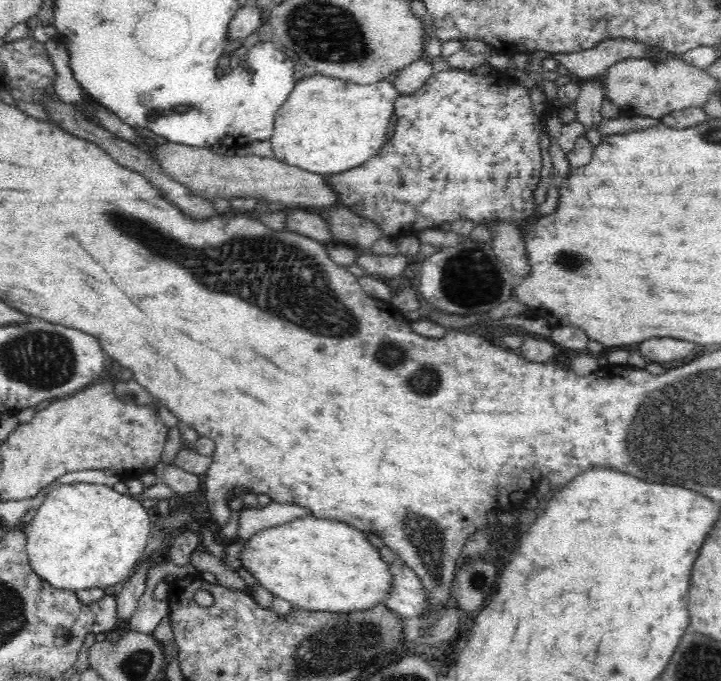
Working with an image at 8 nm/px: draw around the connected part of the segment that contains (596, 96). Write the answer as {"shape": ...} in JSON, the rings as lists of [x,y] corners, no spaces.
{"shape":[[[592,78],[582,86],[578,97],[572,104],[577,114],[577,120],[585,128],[585,137],[592,143],[592,146],[600,146],[604,136],[598,131],[598,124],[603,119],[600,113],[600,106],[605,99],[605,86],[603,78]]]}

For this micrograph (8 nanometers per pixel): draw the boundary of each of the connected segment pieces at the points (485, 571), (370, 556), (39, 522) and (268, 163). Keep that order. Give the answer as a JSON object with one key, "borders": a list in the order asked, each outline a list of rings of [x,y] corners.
{"borders":[[[[470,560],[458,568],[450,587],[453,602],[464,612],[478,610],[494,592],[498,572],[484,560]]],[[[308,516],[268,528],[243,544],[243,568],[246,568],[254,578],[258,578],[258,586],[264,587],[275,597],[290,602],[293,610],[304,609],[336,614],[372,610],[378,604],[384,604],[384,598],[392,586],[389,564],[383,560],[379,549],[370,543],[363,531],[340,520]]],[[[72,482],[49,492],[36,516],[22,524],[22,530],[27,537],[27,553],[32,571],[56,588],[78,591],[117,587],[126,582],[134,574],[139,558],[149,542],[152,526],[148,510],[130,494],[118,493],[112,487],[102,484]]],[[[180,143],[154,144],[153,156],[172,179],[186,185],[197,197],[214,198],[254,197],[272,206],[281,202],[288,208],[300,207],[320,210],[338,203],[336,191],[326,182],[326,176],[296,168],[280,160],[258,156],[220,156],[208,147],[194,147]]]]}

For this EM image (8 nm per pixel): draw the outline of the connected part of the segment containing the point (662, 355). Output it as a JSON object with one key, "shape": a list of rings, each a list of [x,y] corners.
{"shape":[[[652,338],[644,340],[638,350],[648,362],[672,362],[672,360],[684,360],[690,352],[694,352],[694,342],[682,342],[674,338]]]}

